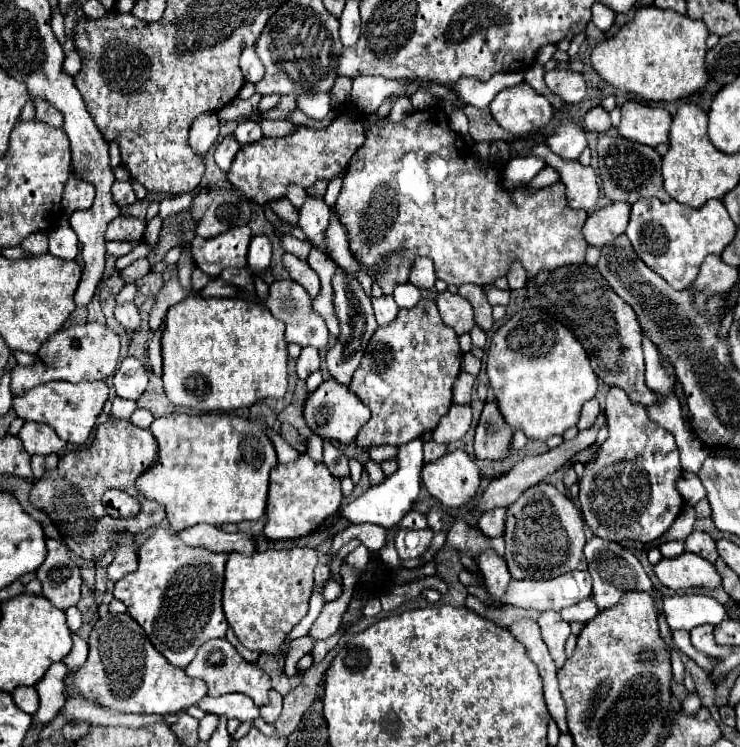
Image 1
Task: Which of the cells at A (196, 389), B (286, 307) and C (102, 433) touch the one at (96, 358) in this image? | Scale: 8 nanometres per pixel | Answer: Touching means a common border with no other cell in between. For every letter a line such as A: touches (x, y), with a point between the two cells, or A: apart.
A: apart
B: apart
C: apart

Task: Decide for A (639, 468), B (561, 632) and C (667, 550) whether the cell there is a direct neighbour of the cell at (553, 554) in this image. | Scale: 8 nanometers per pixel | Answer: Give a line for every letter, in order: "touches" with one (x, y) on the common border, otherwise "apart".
A: touches (581, 516)
B: apart
C: apart

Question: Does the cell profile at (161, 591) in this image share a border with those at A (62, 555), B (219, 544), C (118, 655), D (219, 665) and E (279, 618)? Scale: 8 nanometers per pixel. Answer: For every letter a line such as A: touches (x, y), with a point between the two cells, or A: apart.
A: apart
B: touches (199, 546)
C: touches (152, 642)
D: touches (200, 646)
E: touches (221, 593)

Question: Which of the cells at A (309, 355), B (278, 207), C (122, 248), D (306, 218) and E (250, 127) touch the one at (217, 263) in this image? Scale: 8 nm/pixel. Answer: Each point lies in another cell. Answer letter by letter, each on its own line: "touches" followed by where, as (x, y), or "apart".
A: apart
B: apart
C: apart
D: apart
E: apart

